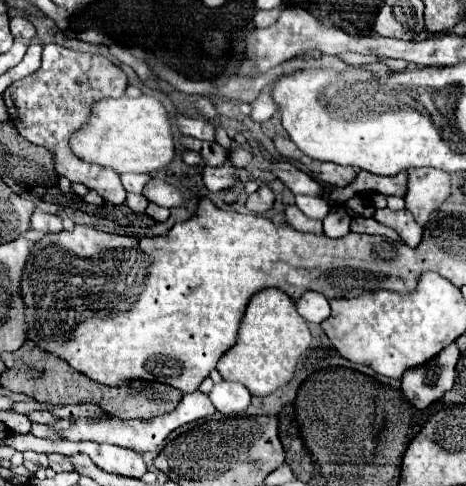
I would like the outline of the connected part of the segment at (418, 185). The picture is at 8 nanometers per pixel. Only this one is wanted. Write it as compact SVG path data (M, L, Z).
M418 167L408 171L408 193L404 201L406 201L406 209L414 215L414 219L420 225L428 223L428 215L434 213L446 201L448 195L450 195L450 175L446 171L434 167Z

